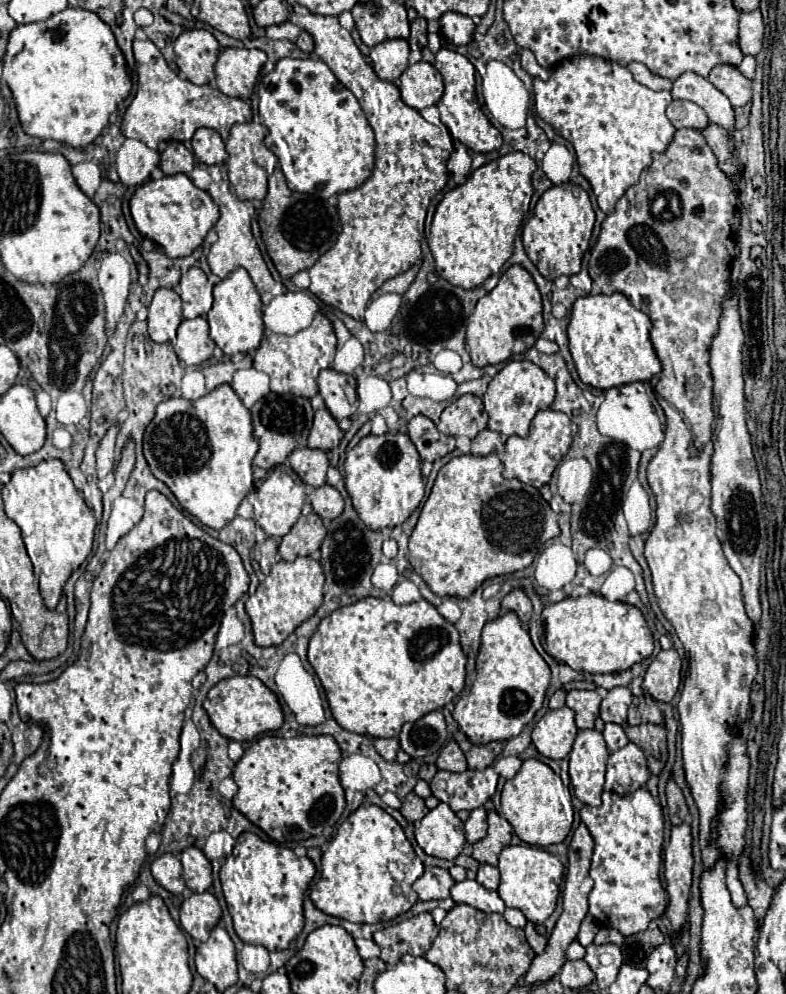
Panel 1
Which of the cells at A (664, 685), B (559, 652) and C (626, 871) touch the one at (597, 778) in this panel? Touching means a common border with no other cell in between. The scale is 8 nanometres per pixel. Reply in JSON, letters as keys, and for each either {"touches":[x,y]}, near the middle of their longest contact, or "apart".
{"A":"apart","B":"apart","C":{"touches":[601,801]}}

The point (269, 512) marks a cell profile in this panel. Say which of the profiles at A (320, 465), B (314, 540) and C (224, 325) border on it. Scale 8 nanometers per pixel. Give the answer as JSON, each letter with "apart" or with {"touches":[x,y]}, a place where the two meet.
{"A":{"touches":[302,482]},"B":{"touches":[291,528]},"C":"apart"}

